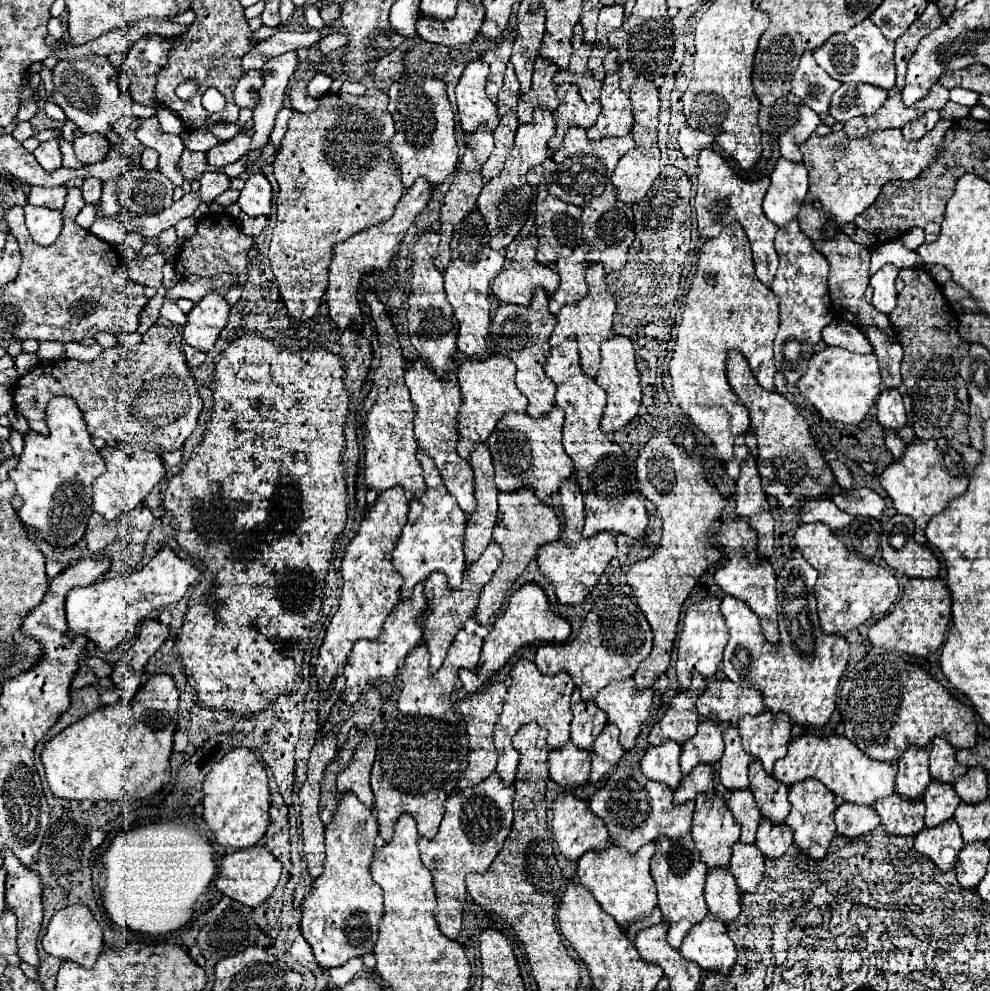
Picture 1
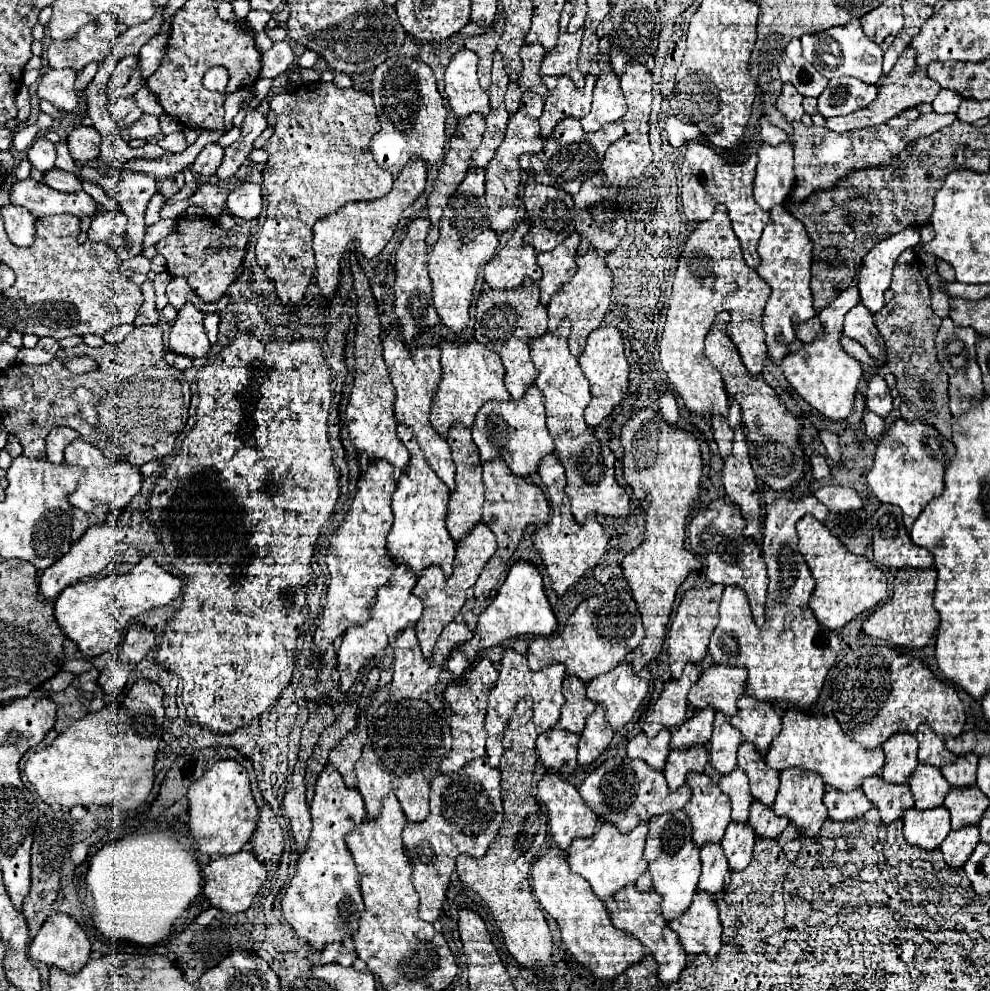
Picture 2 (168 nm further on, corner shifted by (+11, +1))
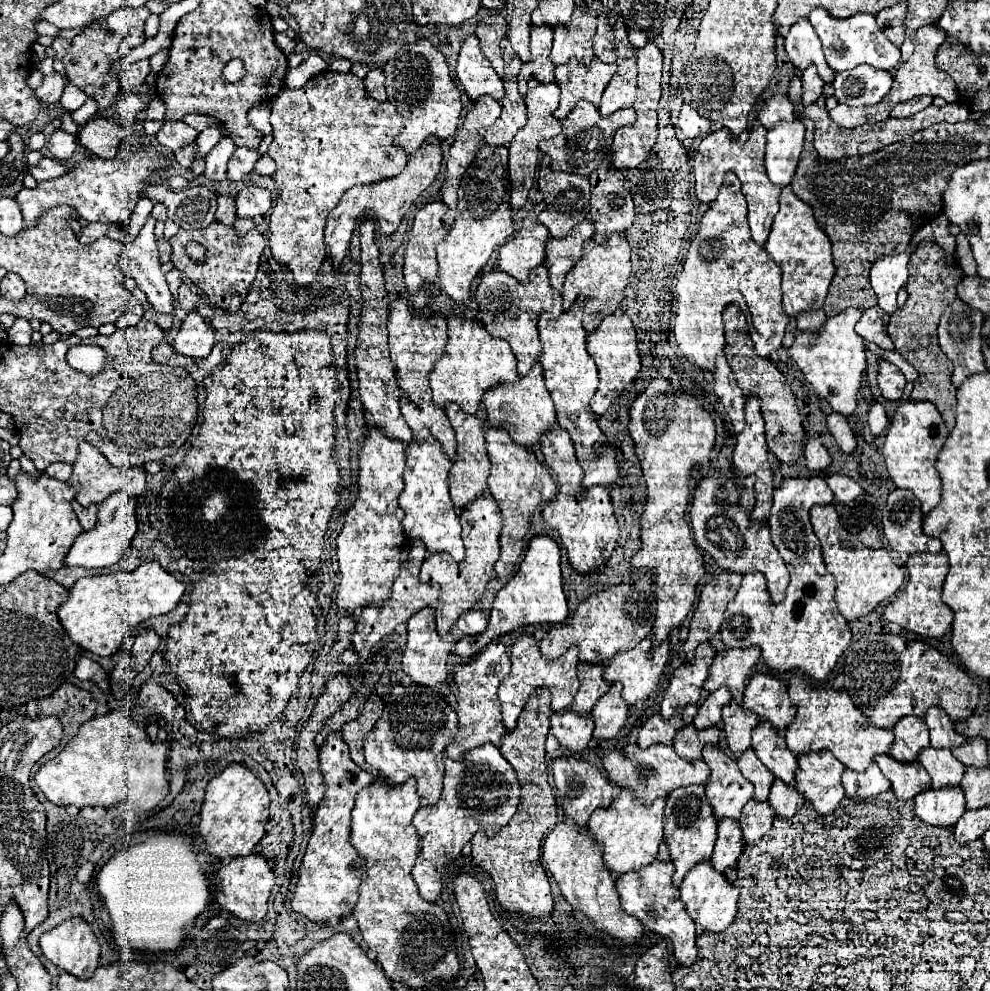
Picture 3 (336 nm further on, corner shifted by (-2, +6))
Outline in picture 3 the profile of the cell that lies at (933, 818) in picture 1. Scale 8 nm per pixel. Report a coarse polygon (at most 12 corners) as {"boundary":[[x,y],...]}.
{"boundary":[[927,747],[919,763],[933,789],[957,787],[965,773],[951,751]]}

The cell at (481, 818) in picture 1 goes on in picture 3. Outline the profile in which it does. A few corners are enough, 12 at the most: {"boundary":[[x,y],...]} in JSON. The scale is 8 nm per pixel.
{"boundary":[[493,743],[445,759],[435,805],[413,817],[421,897],[479,831],[519,805],[517,775]]}

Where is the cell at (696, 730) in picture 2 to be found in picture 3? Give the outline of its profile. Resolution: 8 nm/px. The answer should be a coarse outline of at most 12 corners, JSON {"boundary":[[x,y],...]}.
{"boundary":[[727,687],[711,693],[693,719],[697,731],[721,723],[731,701]]}

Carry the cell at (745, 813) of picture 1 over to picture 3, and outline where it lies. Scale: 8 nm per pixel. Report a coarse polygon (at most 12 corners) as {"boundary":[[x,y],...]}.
{"boundary":[[745,751],[737,765],[755,785],[755,801],[765,801],[773,783],[771,771]]}

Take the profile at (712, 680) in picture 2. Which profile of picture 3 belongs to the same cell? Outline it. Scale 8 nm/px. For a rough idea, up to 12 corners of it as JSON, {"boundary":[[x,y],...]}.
{"boundary":[[725,649],[715,657],[703,689],[727,687],[743,699],[761,651]]}

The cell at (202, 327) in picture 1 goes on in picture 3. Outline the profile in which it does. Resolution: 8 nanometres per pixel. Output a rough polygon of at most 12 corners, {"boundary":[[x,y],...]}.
{"boundary":[[187,313],[173,349],[181,355],[207,357],[217,331],[199,315]]}

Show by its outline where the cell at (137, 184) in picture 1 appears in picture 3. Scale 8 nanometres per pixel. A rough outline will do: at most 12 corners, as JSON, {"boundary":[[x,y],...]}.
{"boundary":[[155,217],[123,247],[121,269],[159,313],[173,313]]}

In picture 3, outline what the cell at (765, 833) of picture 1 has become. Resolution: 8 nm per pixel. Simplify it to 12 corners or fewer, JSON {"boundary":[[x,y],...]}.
{"boundary":[[775,779],[767,803],[777,817],[791,819],[805,799]]}

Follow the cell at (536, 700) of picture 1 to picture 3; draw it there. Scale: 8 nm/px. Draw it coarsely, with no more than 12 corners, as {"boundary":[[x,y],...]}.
{"boundary":[[531,635],[511,647],[499,685],[503,723],[513,731],[529,691],[545,687],[553,711],[579,689],[577,647],[547,661]]}

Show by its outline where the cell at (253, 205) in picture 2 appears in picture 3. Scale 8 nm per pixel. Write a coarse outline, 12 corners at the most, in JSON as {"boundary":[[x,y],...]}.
{"boundary":[[247,187],[237,195],[239,217],[257,219],[271,209],[271,193]]}

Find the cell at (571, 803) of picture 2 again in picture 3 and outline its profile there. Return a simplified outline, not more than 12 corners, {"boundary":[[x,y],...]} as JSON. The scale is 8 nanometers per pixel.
{"boundary":[[561,757],[553,781],[565,815],[587,827],[613,787],[593,765]]}

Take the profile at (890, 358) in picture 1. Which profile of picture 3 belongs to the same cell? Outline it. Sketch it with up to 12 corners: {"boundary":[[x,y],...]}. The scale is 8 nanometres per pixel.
{"boundary":[[881,307],[863,311],[857,333],[881,349],[895,349]]}

